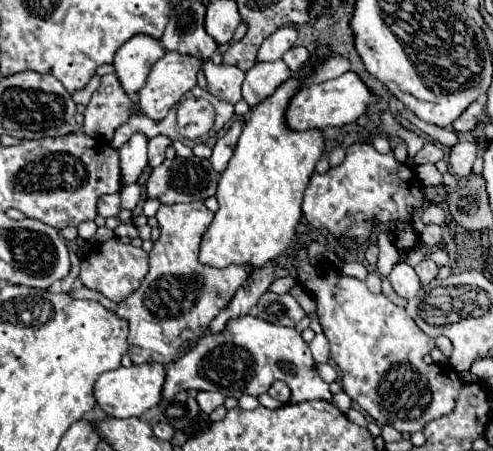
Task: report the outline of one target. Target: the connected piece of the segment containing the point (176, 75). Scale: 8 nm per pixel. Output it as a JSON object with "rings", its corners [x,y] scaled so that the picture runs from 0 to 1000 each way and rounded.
{"rings":[[[337,113],[337,122],[312,140],[292,193],[280,202],[284,211],[284,224],[280,224],[280,237],[284,246],[312,264],[312,268],[329,268],[341,251],[345,237],[361,233],[361,224],[369,220],[369,211],[377,202],[385,202],[389,193],[398,193],[398,162],[414,149],[414,135],[406,126],[394,126],[394,122],[373,122],[373,118],[361,118],[361,113]]]}

